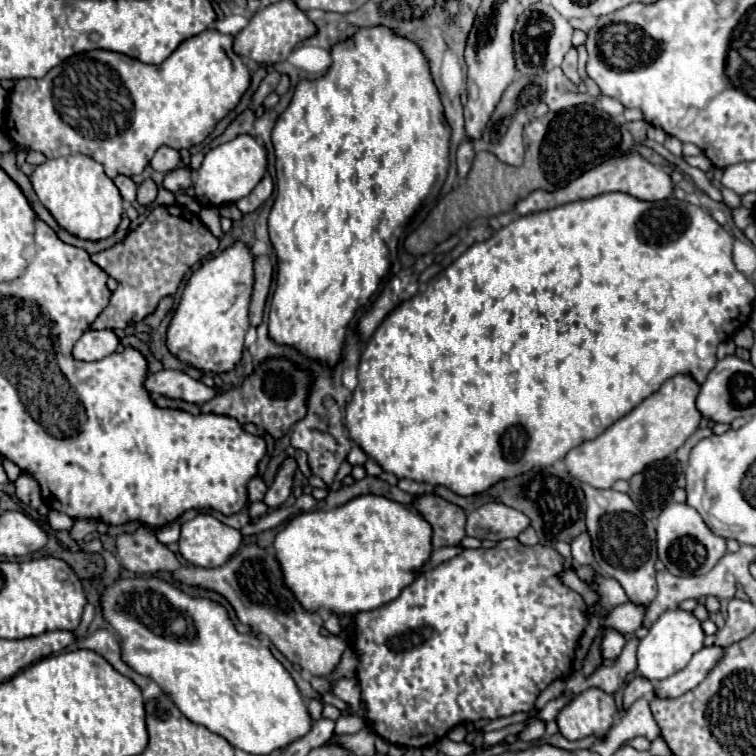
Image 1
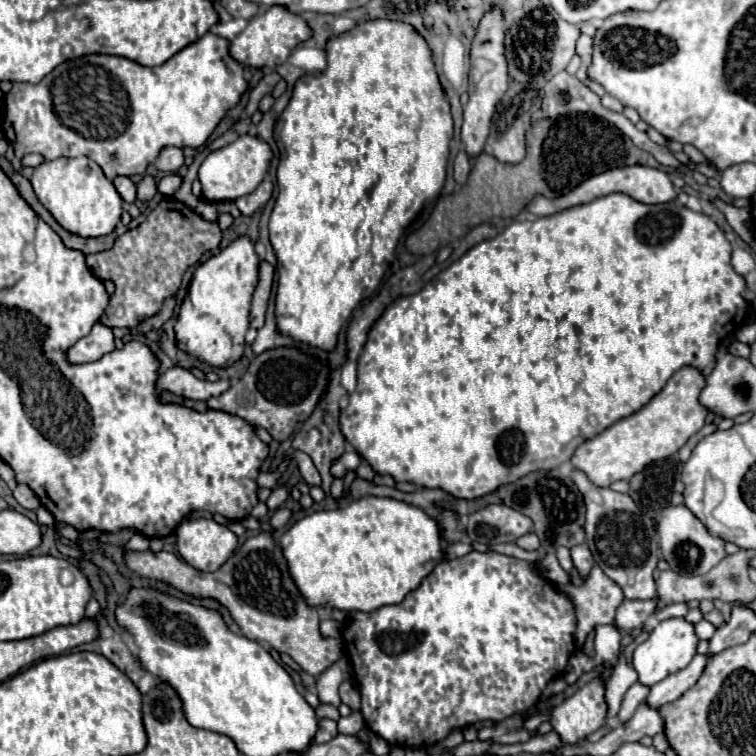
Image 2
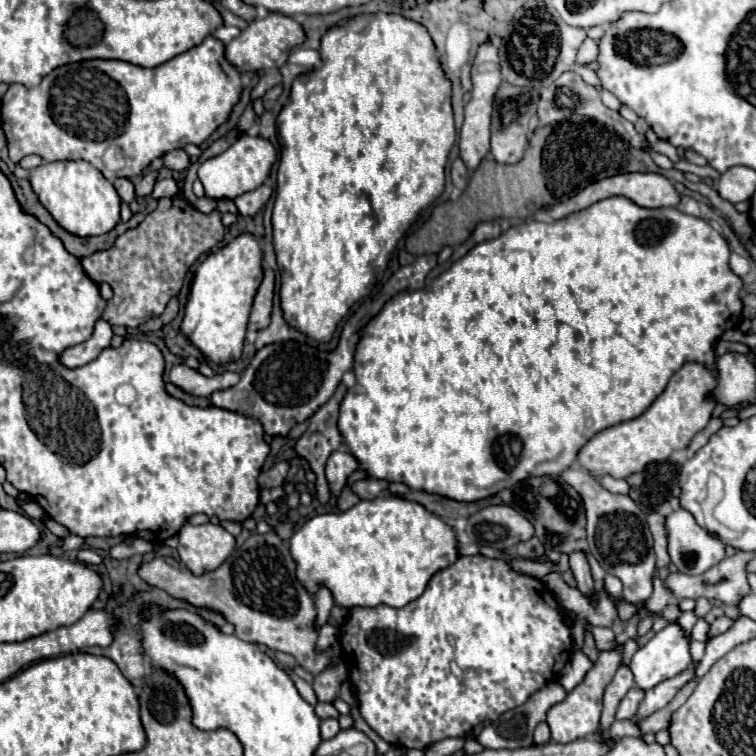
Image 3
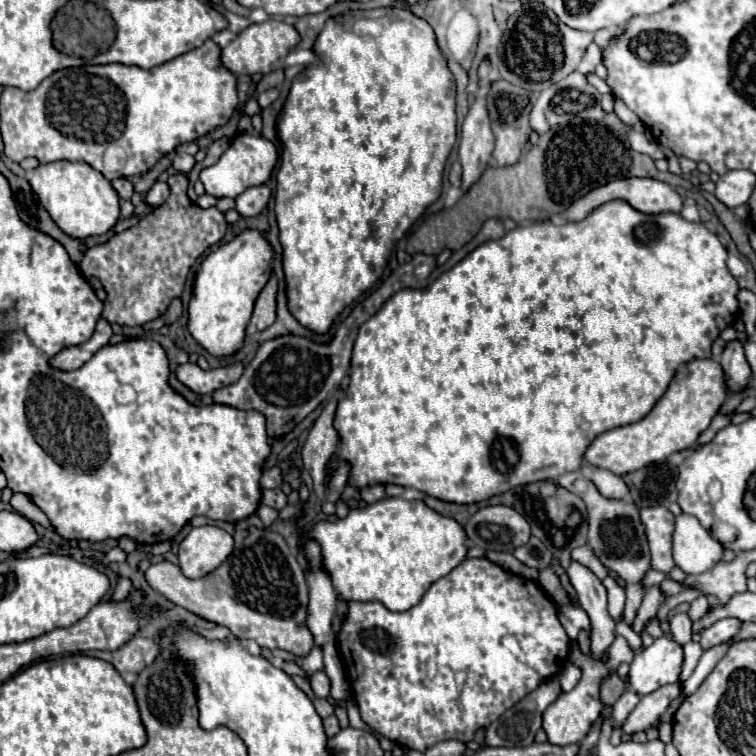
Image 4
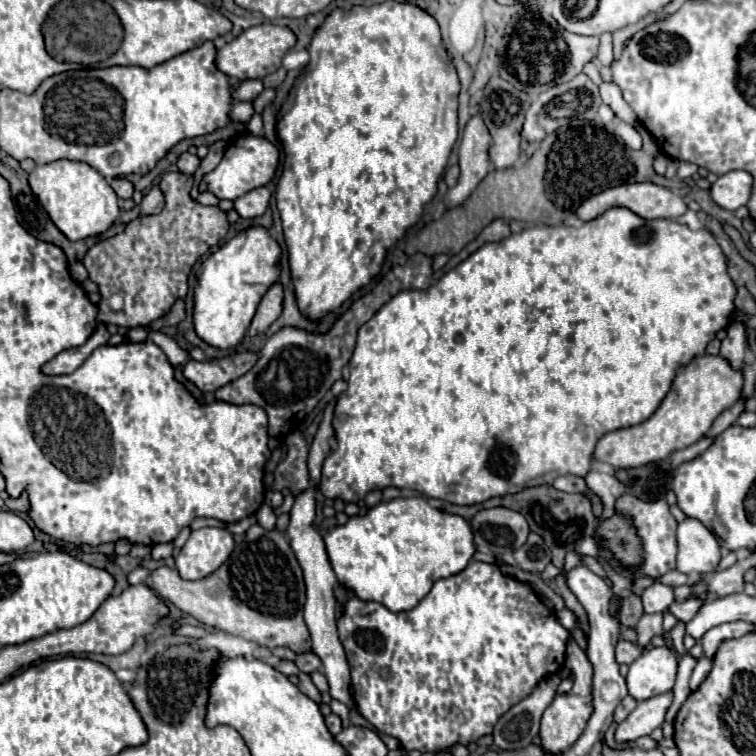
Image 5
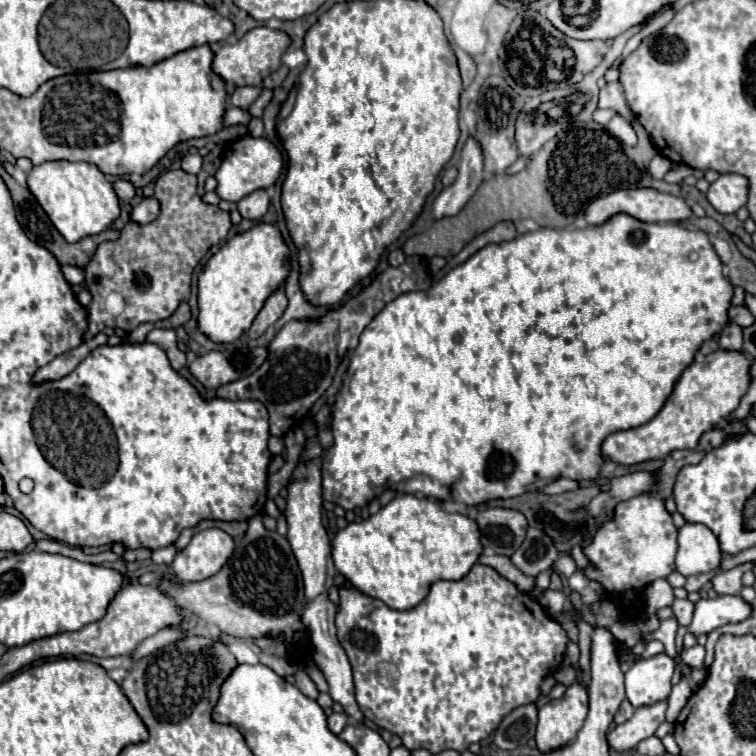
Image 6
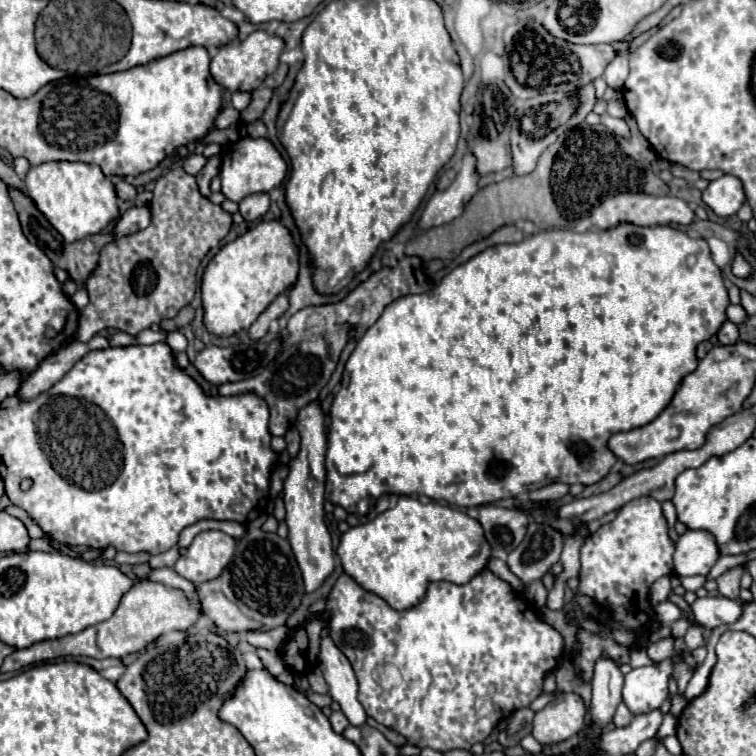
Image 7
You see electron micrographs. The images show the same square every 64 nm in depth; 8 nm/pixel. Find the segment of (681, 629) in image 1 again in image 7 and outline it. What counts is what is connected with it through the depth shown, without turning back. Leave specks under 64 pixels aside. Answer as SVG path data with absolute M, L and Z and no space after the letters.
M670 658L642 668L632 668L624 682L624 702L632 714L644 714L662 706L668 698L668 680L674 662Z

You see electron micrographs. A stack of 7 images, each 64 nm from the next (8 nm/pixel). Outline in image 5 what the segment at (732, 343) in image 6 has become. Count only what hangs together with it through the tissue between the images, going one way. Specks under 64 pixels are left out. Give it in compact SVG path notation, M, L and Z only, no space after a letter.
M734 322L728 326L728 336L722 340L720 356L728 360L728 364L736 370L744 366L744 350L746 350L746 328L742 322Z

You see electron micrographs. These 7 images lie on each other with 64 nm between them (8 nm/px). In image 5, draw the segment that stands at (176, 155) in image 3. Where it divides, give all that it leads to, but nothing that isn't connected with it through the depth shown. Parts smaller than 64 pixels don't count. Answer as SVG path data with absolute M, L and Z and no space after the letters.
M188 152L180 154L180 158L178 158L178 162L176 162L178 170L184 172L184 174L194 174L194 170L198 168L198 164L200 164L200 158L194 156L194 154L188 154Z

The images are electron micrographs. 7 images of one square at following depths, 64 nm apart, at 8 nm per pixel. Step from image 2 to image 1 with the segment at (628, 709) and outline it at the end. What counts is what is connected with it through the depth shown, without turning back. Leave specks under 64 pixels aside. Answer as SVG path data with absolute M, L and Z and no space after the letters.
M634 676L626 688L624 688L624 708L630 708L638 698L646 696L648 692L654 692L654 682L652 680L644 680L644 676Z

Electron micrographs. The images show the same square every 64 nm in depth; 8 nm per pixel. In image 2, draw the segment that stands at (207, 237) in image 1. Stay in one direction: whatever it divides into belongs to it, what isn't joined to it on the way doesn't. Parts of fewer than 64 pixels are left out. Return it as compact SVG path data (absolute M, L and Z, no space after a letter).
M174 198L162 200L138 228L118 236L110 250L86 256L86 264L98 278L116 284L116 292L112 294L100 324L108 328L134 328L142 320L158 314L164 298L178 292L184 272L208 250L216 250L220 240L222 230L218 224L206 222L200 214Z

